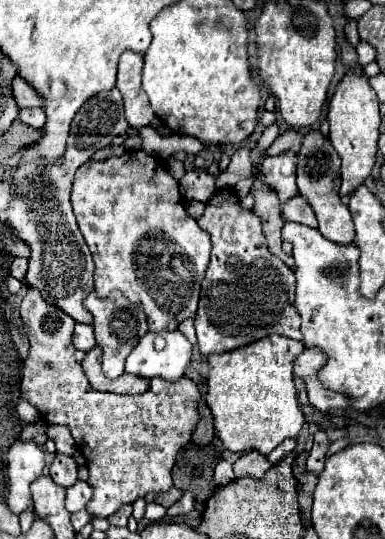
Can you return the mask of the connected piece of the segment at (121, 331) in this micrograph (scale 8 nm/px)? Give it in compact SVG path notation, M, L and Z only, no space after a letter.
M114 290L110 296L106 298L98 298L96 292L90 292L86 298L84 298L84 308L88 312L92 312L94 316L94 336L96 336L96 342L98 346L102 348L102 368L104 368L104 374L108 378L118 378L124 374L124 362L126 362L126 356L128 352L136 346L136 340L140 340L140 336L144 336L144 332L148 330L148 324L146 324L146 316L144 316L144 310L130 302L122 292Z

